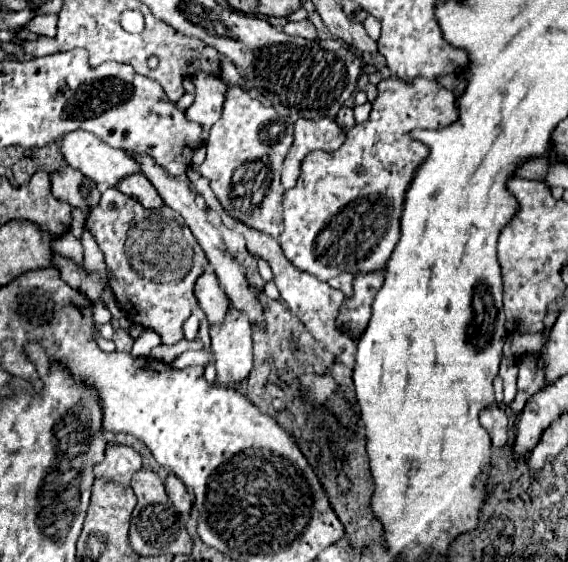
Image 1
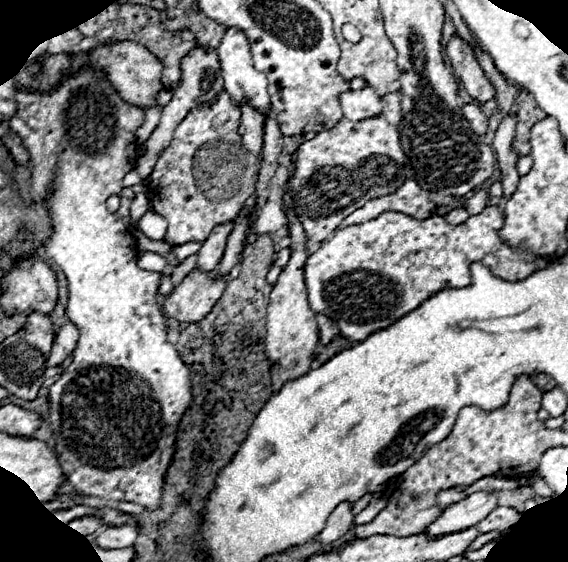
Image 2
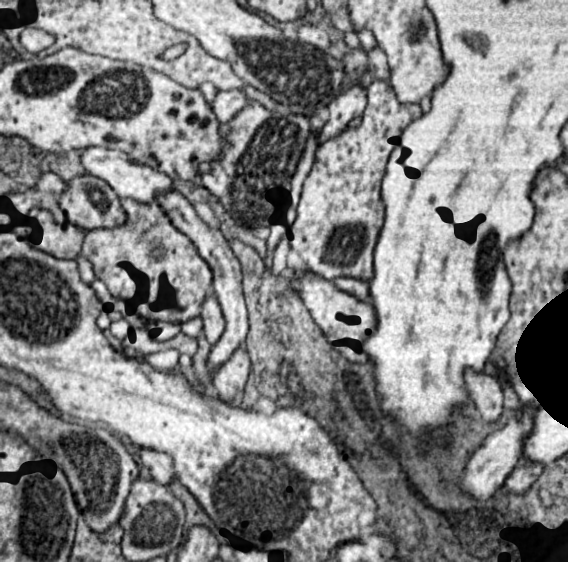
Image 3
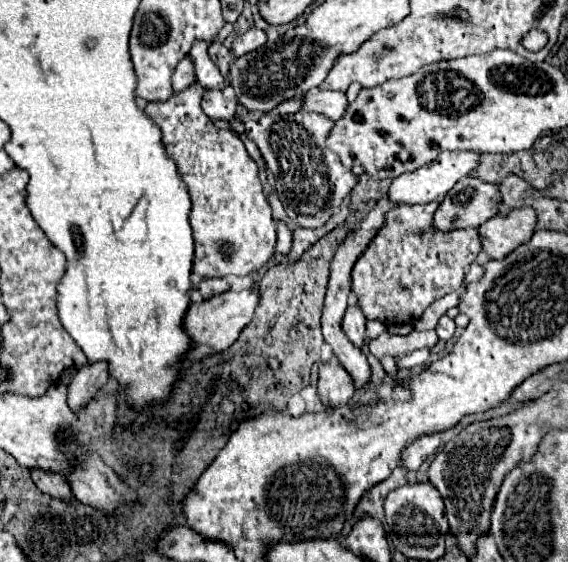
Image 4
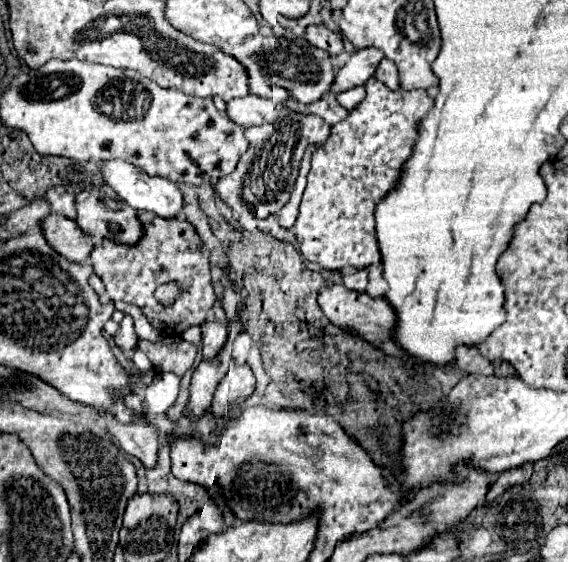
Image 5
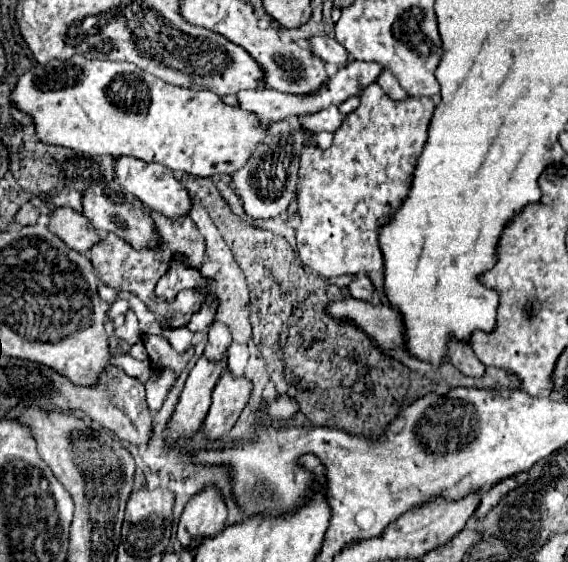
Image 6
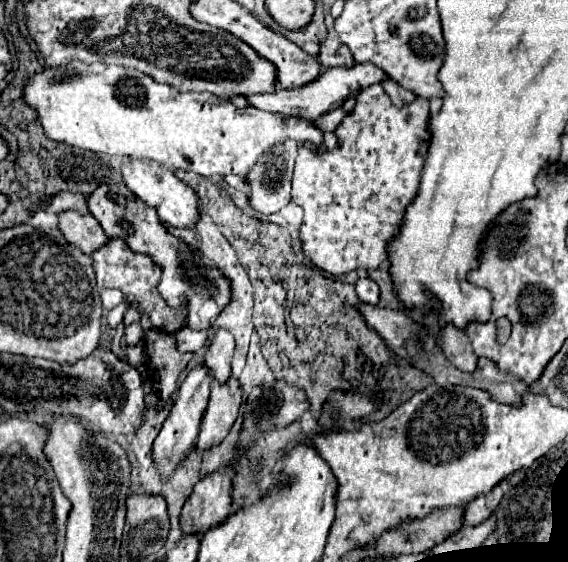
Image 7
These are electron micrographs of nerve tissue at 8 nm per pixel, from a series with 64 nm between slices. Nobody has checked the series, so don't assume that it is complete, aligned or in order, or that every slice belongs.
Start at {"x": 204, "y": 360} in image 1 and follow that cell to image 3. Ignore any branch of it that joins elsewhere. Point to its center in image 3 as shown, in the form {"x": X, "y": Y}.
{"x": 166, "y": 361}

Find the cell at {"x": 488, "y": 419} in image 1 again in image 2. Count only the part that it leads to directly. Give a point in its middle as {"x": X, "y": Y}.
{"x": 338, "y": 523}

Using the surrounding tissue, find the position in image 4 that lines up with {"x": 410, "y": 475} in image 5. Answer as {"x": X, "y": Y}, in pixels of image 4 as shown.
{"x": 158, "y": 482}

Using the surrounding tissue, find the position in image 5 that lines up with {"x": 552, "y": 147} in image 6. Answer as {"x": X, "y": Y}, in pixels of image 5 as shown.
{"x": 553, "y": 140}

